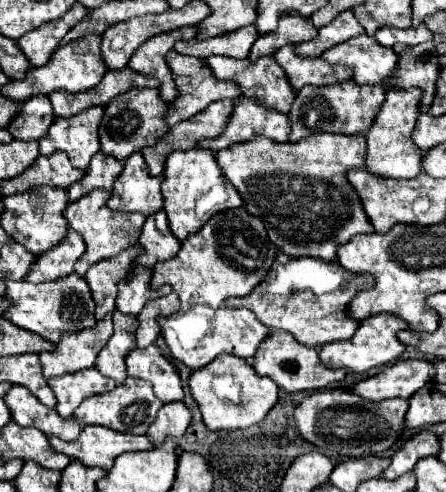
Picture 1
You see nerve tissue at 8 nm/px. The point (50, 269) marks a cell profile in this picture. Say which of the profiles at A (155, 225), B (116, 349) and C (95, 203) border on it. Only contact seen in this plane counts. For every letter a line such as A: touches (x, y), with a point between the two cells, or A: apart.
A: apart
B: apart
C: touches (84, 245)

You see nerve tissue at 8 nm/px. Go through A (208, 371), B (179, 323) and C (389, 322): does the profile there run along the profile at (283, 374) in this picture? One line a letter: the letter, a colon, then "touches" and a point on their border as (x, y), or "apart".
A: touches (264, 375)
B: touches (258, 346)
C: touches (327, 366)

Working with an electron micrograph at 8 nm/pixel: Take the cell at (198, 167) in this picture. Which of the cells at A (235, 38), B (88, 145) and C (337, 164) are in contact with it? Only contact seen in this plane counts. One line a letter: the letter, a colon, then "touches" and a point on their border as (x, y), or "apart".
A: apart
B: apart
C: touches (227, 179)

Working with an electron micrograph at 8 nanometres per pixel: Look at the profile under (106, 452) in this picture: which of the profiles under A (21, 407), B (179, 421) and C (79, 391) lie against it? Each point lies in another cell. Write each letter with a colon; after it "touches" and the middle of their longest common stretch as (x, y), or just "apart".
A: touches (64, 439)
B: touches (149, 439)
C: apart

